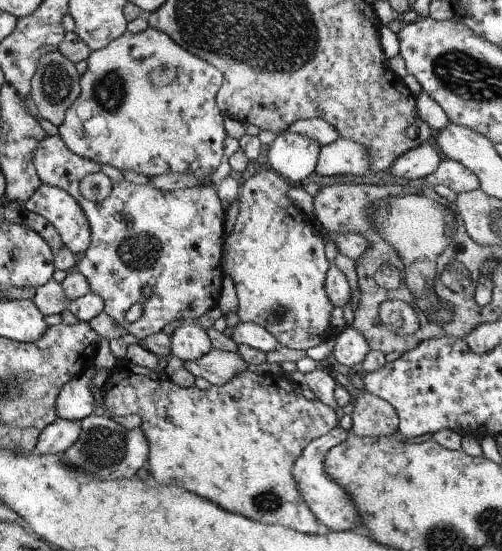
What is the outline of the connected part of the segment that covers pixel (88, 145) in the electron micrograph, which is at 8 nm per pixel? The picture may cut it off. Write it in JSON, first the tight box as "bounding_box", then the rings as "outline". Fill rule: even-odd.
{"bounding_box":[57,27,226,180],"outline":[[[149,27],[142,32],[137,32],[137,34],[125,31],[119,38],[115,38],[113,42],[107,44],[105,48],[90,51],[85,64],[87,64],[86,70],[78,78],[80,86],[79,96],[65,110],[63,122],[57,127],[59,138],[63,140],[63,144],[73,154],[77,154],[77,156],[96,162],[97,164],[109,164],[109,166],[113,166],[117,170],[132,170],[137,174],[143,174],[143,176],[147,177],[166,175],[168,172],[174,172],[209,180],[209,176],[215,172],[217,166],[224,159],[223,140],[226,137],[226,132],[223,128],[223,116],[219,112],[215,102],[215,94],[217,94],[217,90],[219,90],[219,87],[223,83],[223,75],[215,66],[211,66],[211,64],[205,62],[203,59],[189,54],[187,50],[183,50],[181,46],[177,46],[167,34]]]}

